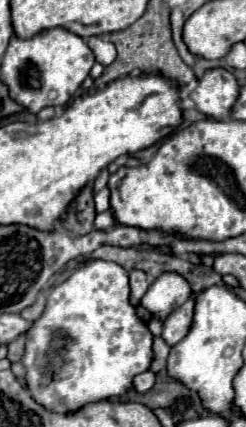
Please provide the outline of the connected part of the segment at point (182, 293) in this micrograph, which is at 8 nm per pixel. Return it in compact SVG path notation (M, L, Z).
M162 273L146 291L142 307L150 311L152 317L164 321L176 307L190 299L192 291L188 281L178 273Z

